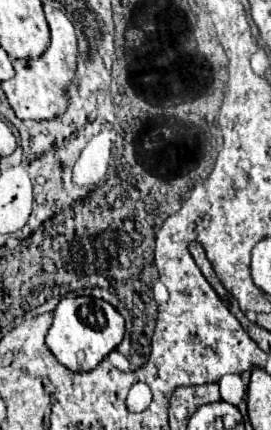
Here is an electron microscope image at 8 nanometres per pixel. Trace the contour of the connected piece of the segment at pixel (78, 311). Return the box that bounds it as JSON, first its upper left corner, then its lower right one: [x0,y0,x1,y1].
[46,296,124,370]

